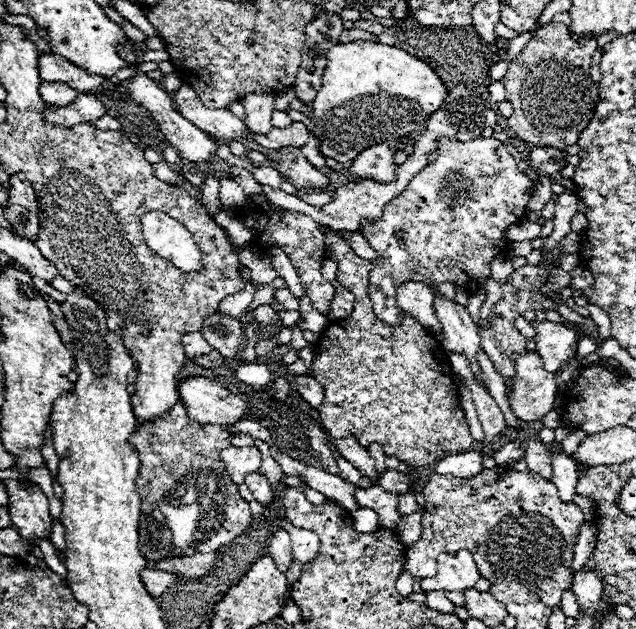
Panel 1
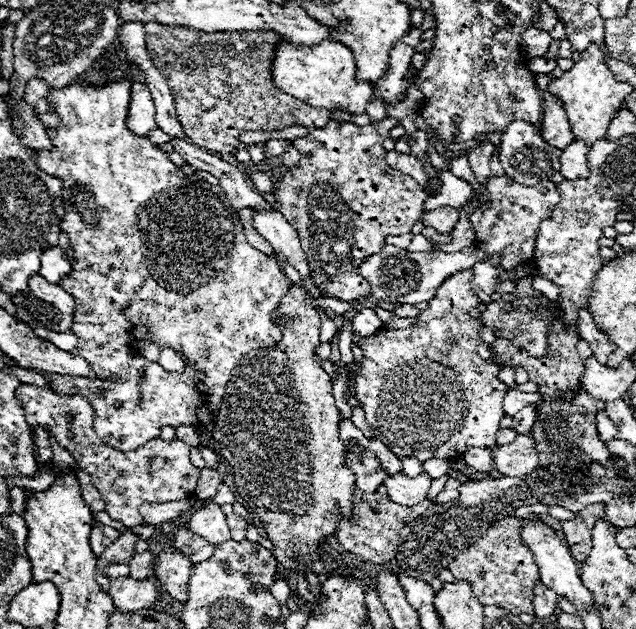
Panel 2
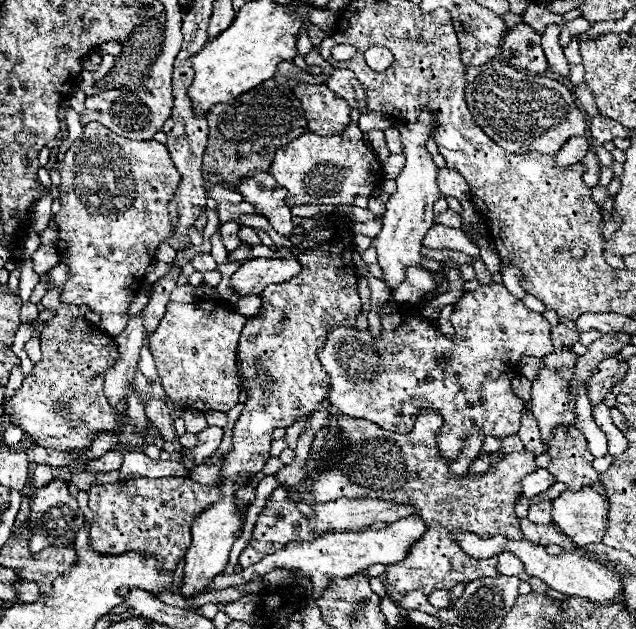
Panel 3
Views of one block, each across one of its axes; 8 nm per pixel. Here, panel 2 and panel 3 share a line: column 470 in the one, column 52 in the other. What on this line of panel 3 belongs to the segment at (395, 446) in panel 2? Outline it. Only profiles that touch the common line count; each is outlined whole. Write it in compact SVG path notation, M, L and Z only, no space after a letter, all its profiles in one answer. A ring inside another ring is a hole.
M58 264L50 270L50 278L54 282L54 288L46 292L42 298L42 304L46 308L56 310L56 316L46 322L46 328L40 332L42 336L42 360L34 364L34 370L30 376L24 378L22 386L16 390L14 396L10 396L4 402L4 414L10 418L12 424L20 426L26 434L30 434L38 446L54 446L58 450L84 450L90 446L94 434L106 432L106 430L118 430L120 418L114 414L112 406L106 402L106 396L102 396L102 380L104 372L118 360L118 348L112 336L102 334L102 330L94 324L88 324L84 316L80 314L78 306L66 306L58 300L58 290L66 284L68 268Z

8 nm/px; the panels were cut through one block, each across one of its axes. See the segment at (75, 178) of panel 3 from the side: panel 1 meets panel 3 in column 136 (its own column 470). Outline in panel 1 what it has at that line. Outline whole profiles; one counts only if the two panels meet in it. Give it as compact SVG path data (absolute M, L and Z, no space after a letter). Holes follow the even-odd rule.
M482 136L470 142L442 138L436 162L420 170L406 190L390 200L380 220L362 228L362 236L380 254L370 272L368 290L374 314L390 326L400 324L394 284L404 280L424 282L432 276L438 286L450 280L468 292L482 288L482 278L490 276L490 262L508 248L502 234L526 218L528 188L530 178L520 172L516 160L498 140ZM396 230L404 232L402 242L394 238ZM416 270L422 274L414 274Z

